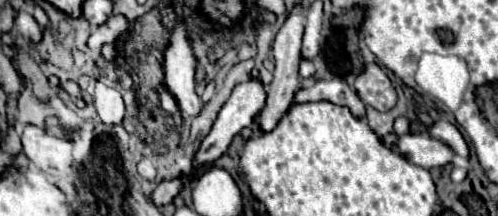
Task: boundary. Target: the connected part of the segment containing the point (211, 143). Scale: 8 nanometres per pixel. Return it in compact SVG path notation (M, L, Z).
M251 80L235 86L233 94L221 108L211 132L201 142L195 154L195 160L193 160L195 170L205 164L213 164L217 158L221 158L227 146L231 144L233 136L253 122L253 118L263 108L263 102L265 102L265 92L261 82Z

